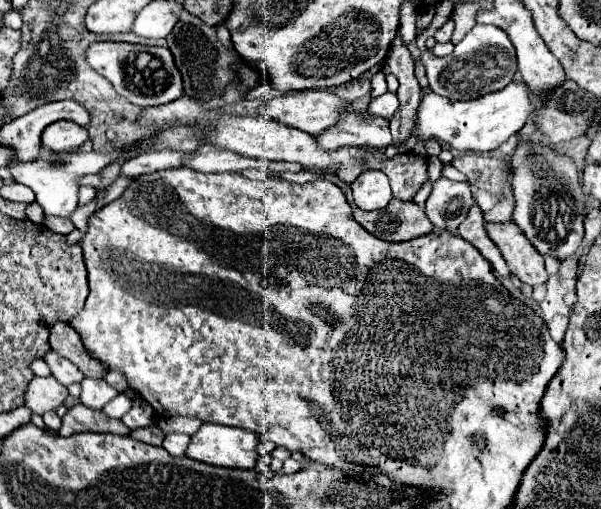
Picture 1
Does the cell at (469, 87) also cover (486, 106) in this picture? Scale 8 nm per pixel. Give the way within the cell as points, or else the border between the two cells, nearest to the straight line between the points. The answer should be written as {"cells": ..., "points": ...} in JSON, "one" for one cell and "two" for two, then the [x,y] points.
{"cells":"two","points":[[432,92],[445,96],[451,101],[468,101],[505,88],[512,81]]}

